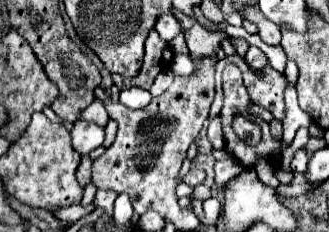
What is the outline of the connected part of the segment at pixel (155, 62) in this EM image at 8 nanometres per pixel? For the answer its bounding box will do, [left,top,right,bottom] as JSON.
[112,29,173,90]

